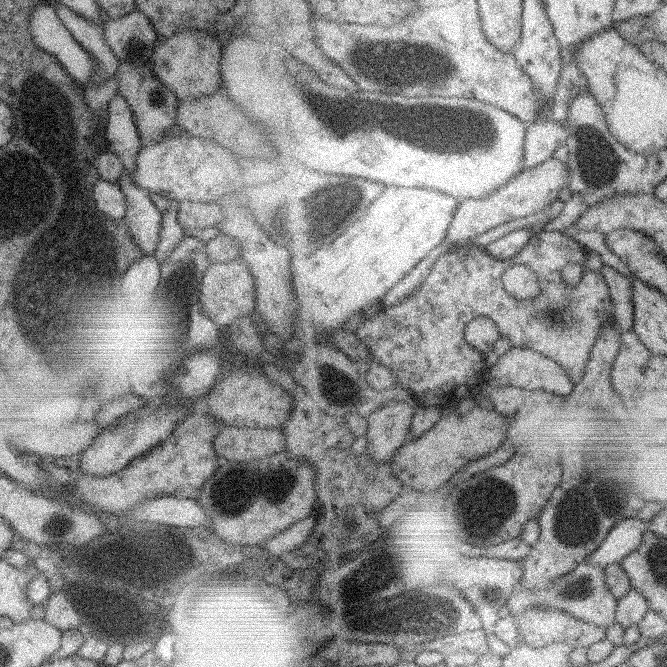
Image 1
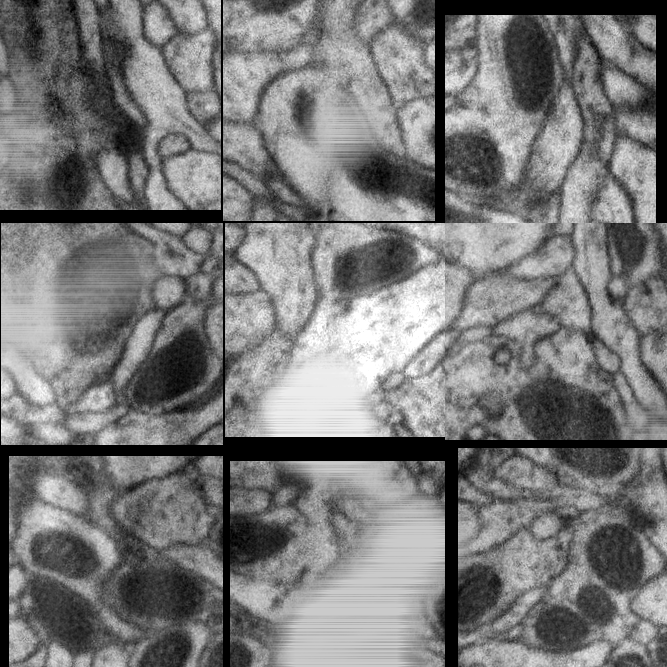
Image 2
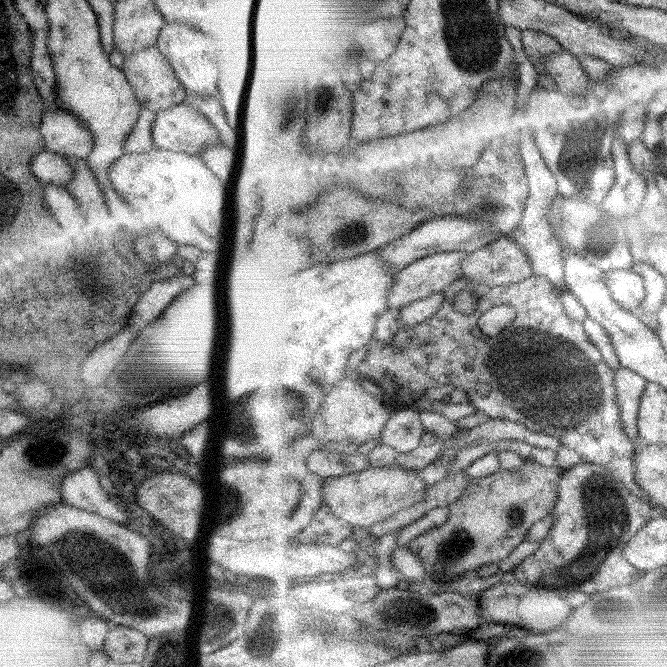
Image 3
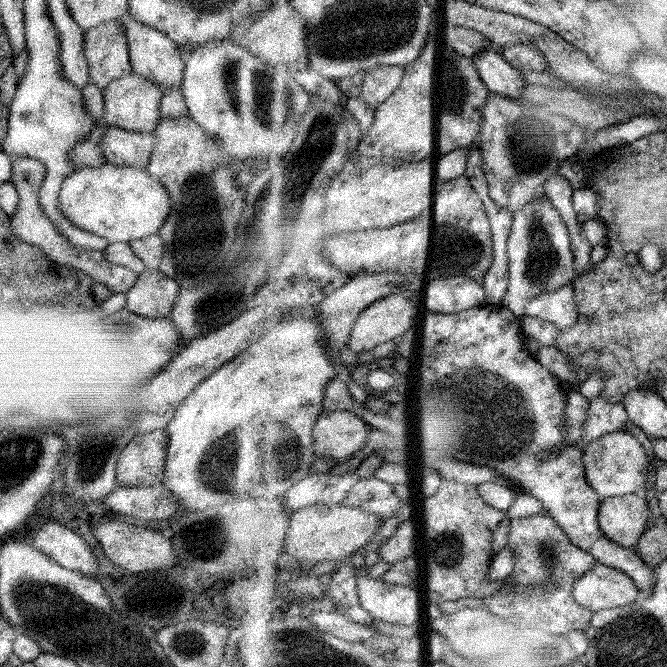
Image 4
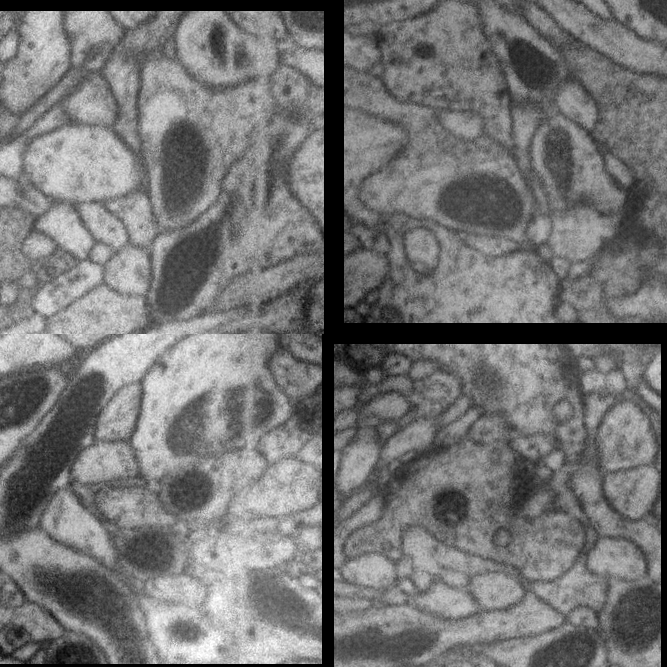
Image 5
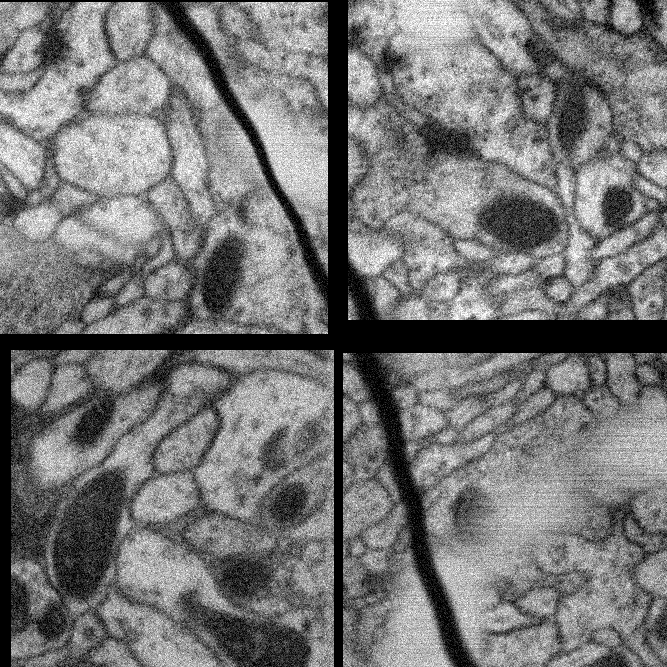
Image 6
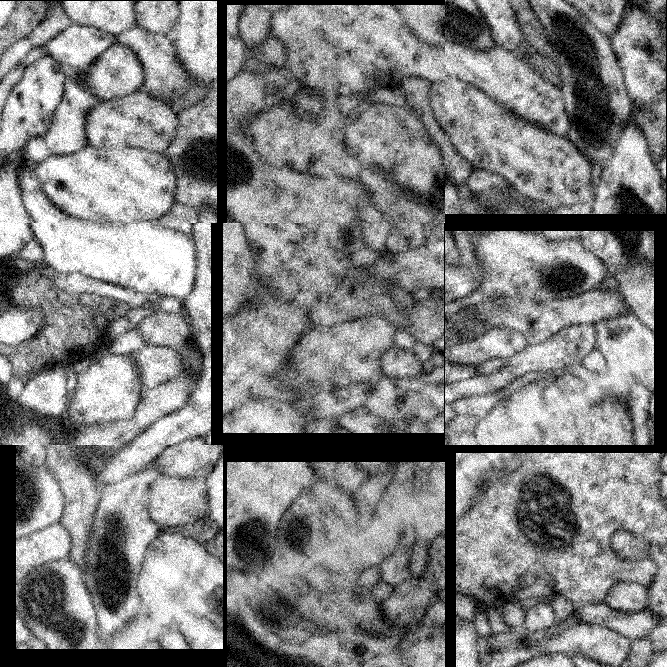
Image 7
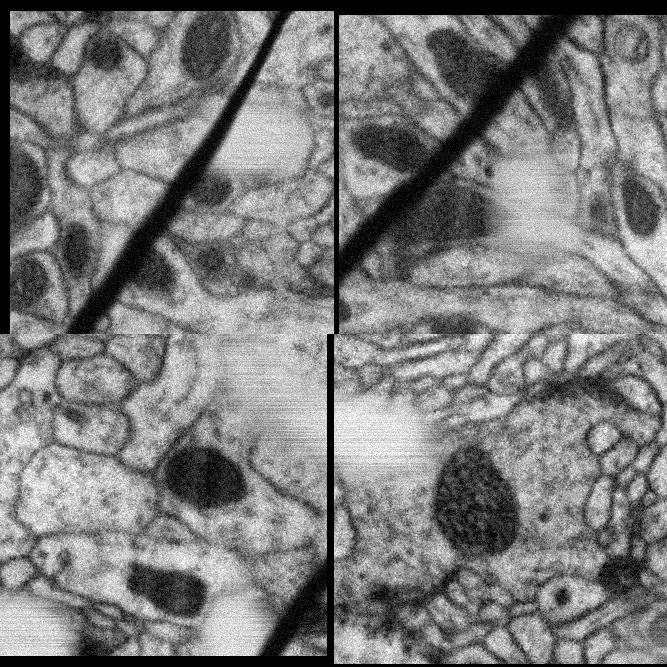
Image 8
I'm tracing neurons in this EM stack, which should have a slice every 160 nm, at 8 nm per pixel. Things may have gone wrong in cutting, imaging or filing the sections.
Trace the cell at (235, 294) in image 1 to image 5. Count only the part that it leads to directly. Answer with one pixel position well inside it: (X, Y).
(94, 324)

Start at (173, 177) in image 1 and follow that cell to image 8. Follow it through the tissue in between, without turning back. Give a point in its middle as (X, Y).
(63, 488)

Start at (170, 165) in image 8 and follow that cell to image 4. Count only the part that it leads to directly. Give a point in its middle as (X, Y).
(141, 462)

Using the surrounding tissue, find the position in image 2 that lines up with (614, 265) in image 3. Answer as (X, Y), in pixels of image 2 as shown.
(643, 313)

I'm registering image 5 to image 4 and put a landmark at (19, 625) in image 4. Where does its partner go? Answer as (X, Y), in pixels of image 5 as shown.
(3, 578)

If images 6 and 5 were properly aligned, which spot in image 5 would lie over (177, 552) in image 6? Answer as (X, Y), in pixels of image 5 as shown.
(103, 521)

